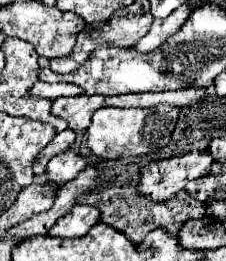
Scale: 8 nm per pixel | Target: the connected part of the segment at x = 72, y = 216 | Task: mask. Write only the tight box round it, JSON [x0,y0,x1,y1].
[48,205,100,237]

